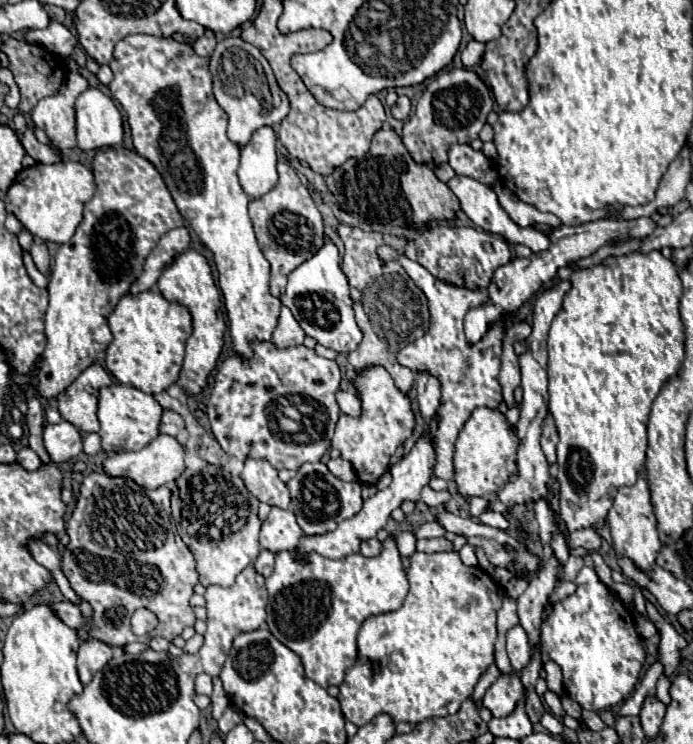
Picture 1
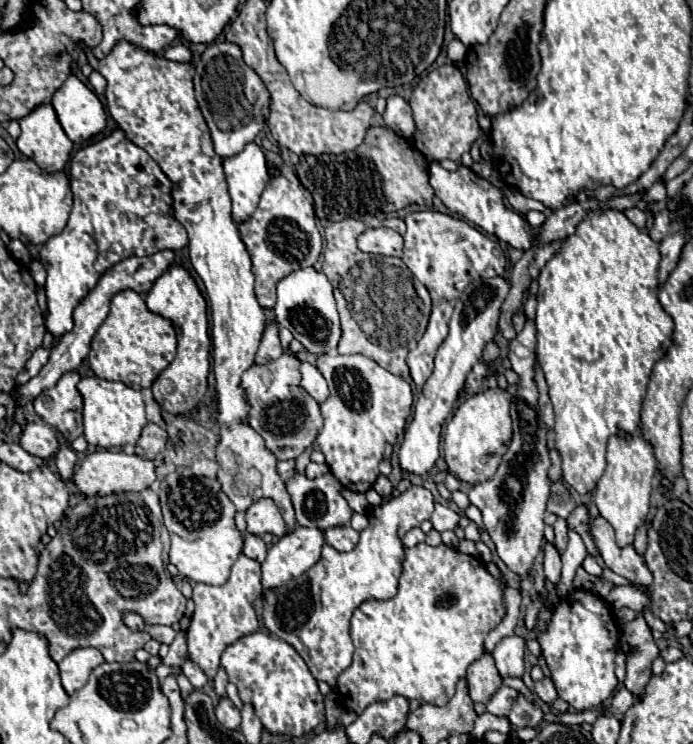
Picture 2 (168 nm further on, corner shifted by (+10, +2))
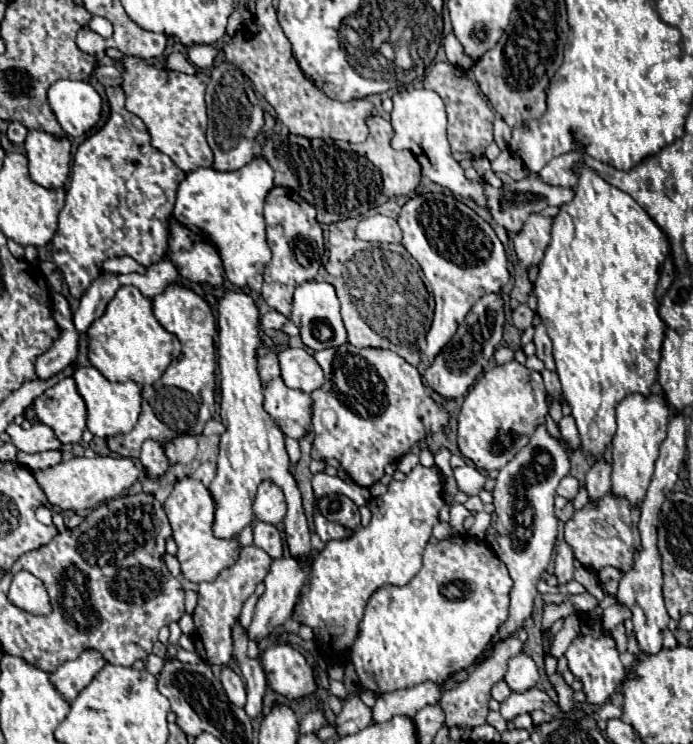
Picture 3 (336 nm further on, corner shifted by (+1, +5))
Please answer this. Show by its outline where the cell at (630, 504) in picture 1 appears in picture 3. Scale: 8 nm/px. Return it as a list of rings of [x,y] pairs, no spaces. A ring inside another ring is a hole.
[[[631,394],[617,406],[617,432],[613,438],[611,450],[611,492],[617,498],[629,500],[633,508],[641,506],[649,482],[653,478],[653,468],[659,456],[659,448],[667,436],[671,410],[667,402],[659,394],[651,394],[649,398],[641,394]]]

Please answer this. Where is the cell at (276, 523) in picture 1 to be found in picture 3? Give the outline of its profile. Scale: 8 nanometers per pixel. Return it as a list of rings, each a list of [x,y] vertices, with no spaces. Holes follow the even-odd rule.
[[[263,482],[257,490],[255,502],[253,502],[253,514],[257,520],[267,524],[279,524],[285,518],[285,496],[283,492],[271,484]]]

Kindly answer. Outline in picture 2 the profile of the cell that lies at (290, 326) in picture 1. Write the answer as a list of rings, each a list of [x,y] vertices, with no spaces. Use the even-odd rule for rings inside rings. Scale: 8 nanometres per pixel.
[[[272,321],[262,335],[262,343],[260,343],[260,349],[256,353],[256,365],[276,361],[280,355],[282,355],[282,345],[278,339],[278,323]]]

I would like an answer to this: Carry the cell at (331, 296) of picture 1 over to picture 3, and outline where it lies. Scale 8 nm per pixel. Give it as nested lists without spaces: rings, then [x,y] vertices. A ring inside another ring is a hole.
[[[309,280],[299,284],[293,294],[293,310],[289,320],[301,330],[301,340],[311,350],[337,348],[347,342],[347,332],[339,314],[339,300],[335,294],[335,286],[329,282]]]

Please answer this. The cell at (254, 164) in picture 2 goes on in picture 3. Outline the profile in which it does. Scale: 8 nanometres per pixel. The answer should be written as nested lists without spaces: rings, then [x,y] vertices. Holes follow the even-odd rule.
[[[257,154],[249,164],[233,172],[219,172],[215,168],[197,168],[179,184],[175,202],[175,220],[185,224],[191,232],[209,238],[225,264],[225,276],[231,284],[243,290],[261,290],[263,268],[271,260],[265,242],[263,202],[273,188],[273,168],[263,154]]]

